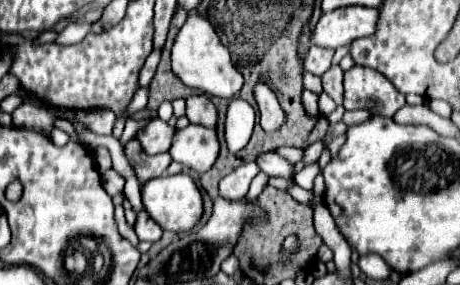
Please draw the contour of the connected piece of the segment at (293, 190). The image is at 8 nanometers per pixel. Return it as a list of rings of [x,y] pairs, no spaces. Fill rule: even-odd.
[[[294,183],[294,185],[288,190],[288,193],[298,202],[311,207],[311,201],[313,198],[311,191],[307,191]]]

